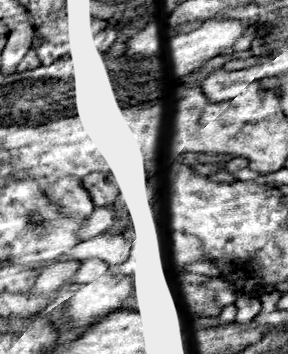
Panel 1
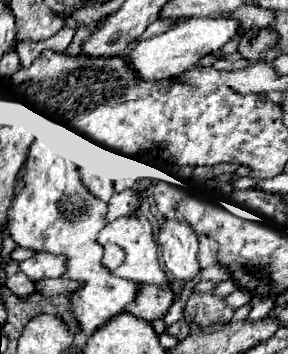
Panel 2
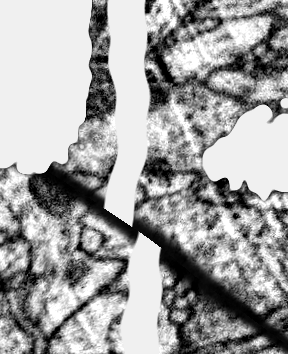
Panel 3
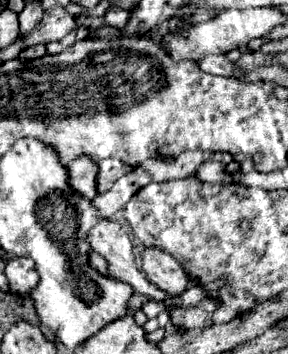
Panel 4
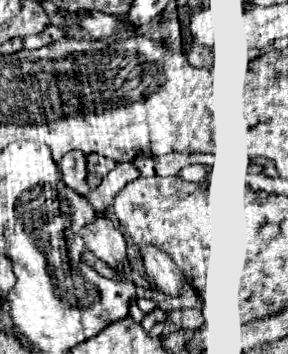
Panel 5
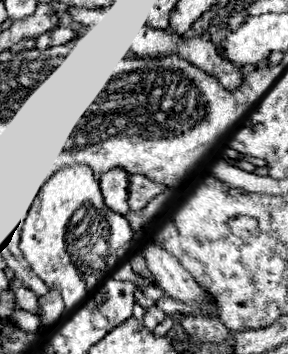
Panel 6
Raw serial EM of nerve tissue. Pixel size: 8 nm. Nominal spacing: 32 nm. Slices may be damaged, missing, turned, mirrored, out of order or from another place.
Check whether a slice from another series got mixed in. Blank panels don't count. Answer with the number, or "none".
none

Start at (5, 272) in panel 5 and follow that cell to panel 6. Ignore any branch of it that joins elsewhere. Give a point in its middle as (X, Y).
(53, 306)

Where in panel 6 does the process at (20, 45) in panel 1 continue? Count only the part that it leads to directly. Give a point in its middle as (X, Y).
(20, 2)

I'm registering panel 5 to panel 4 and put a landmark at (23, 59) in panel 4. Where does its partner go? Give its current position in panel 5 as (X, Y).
(1, 55)

